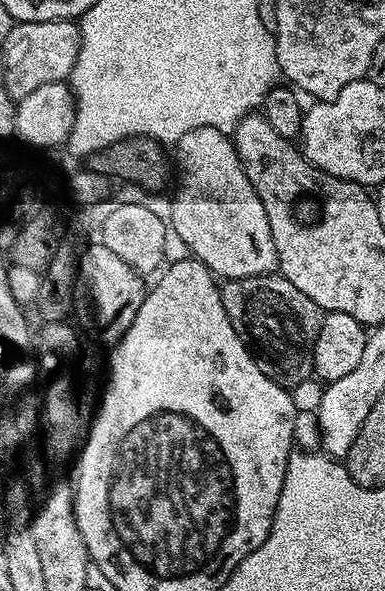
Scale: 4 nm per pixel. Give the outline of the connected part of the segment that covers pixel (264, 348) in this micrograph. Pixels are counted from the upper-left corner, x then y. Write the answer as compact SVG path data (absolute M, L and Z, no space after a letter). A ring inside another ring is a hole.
M266 273L256 277L236 277L222 282L221 292L225 311L237 331L237 335L243 338L250 346L251 355L254 357L257 367L273 379L273 383L283 386L290 391L297 383L304 381L313 373L313 346L317 343L317 331L321 331L324 310L319 308L305 291L297 291L289 279L275 273Z

